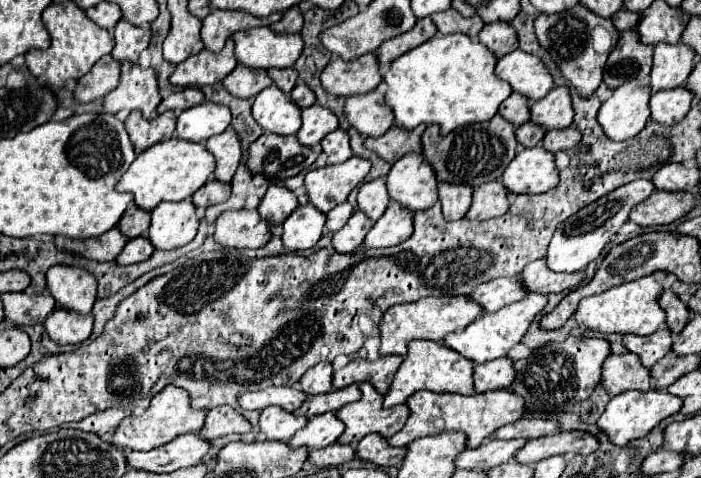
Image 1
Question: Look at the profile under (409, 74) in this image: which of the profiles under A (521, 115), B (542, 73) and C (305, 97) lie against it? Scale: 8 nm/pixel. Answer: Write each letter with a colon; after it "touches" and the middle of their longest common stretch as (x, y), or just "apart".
A: touches (502, 102)
B: touches (501, 78)
C: apart

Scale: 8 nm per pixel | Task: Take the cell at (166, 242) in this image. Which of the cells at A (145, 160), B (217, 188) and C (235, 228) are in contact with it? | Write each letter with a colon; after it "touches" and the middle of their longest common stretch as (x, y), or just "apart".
A: touches (170, 201)
B: touches (193, 203)
C: apart

